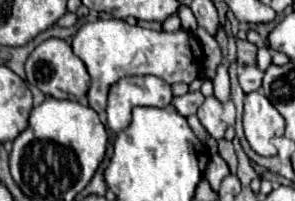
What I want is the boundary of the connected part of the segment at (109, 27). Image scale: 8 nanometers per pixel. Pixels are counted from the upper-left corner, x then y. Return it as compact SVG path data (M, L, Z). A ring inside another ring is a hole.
M116 18L82 24L78 32L72 36L70 46L74 54L84 62L90 74L90 88L86 92L86 98L90 108L94 108L100 116L104 116L106 94L110 84L114 84L122 76L154 74L164 82L168 82L170 86L178 82L190 84L194 78L200 76L204 62L202 46L186 30L154 32L140 26L130 26L124 20Z

